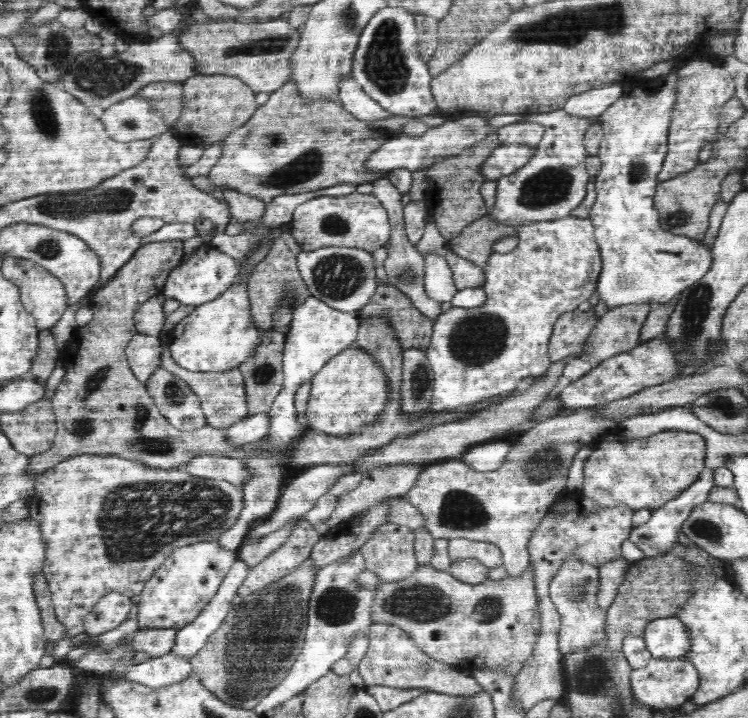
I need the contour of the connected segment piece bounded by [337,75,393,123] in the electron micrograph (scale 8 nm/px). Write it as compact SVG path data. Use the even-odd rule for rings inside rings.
M352 75L344 76L338 83L340 83L338 100L354 118L364 123L376 123L377 121L381 123L393 116L393 113L382 108L378 101L370 98Z

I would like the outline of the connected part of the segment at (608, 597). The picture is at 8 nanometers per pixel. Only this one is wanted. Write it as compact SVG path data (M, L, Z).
M622 556L599 567L598 607L602 611L607 612L618 596L619 586L627 575L629 564Z

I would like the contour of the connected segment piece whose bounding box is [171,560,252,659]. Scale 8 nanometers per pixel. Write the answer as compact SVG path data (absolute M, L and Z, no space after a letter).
M236 560L220 584L217 594L210 600L210 604L194 622L176 631L176 641L171 648L172 655L180 659L190 659L198 654L210 636L215 634L226 620L226 615L231 611L232 600L238 595L238 589L251 570L242 561Z

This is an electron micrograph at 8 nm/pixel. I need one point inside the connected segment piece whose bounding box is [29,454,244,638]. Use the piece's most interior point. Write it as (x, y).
(91, 548)

